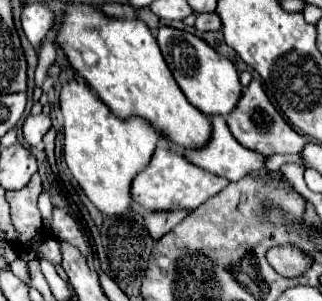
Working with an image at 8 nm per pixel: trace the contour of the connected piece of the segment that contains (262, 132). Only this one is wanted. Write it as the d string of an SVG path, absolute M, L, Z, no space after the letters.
M250 81L250 85L242 91L240 101L236 103L236 107L226 115L226 123L234 135L234 139L244 145L246 149L252 149L256 153L262 155L272 155L272 153L300 153L300 149L304 147L306 139L302 135L298 135L280 115L278 111L272 107L270 99L266 101L266 93L262 89L262 85L258 81Z

